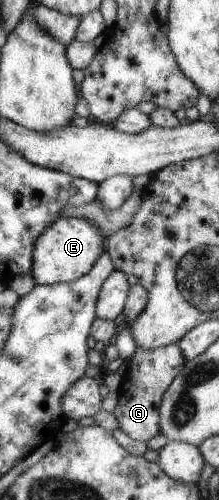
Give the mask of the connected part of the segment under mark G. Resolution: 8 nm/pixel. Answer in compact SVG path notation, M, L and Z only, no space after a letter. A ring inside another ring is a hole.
M177 343L157 348L143 350L137 346L133 358L128 362L127 370L120 388L118 404L113 411L119 428L133 440L147 442L159 432L159 406L163 393L184 368L186 360Z

